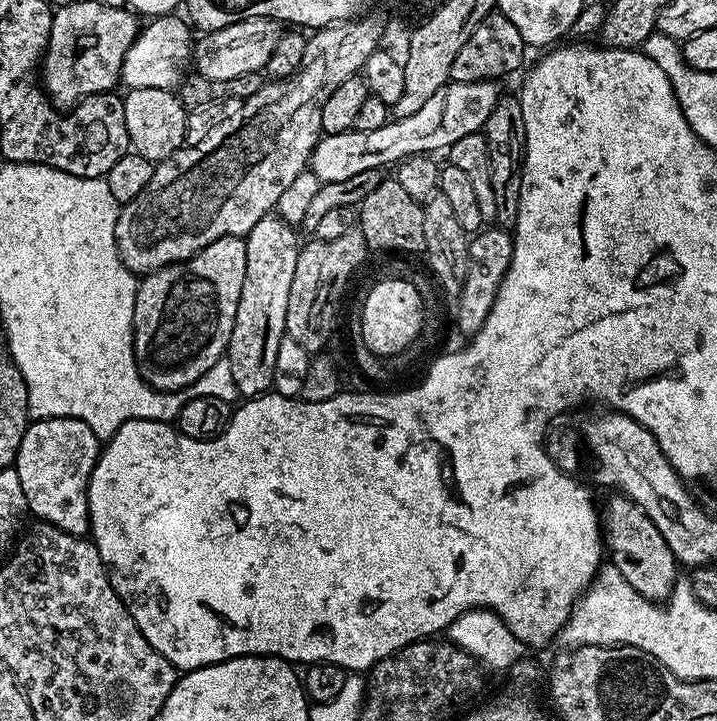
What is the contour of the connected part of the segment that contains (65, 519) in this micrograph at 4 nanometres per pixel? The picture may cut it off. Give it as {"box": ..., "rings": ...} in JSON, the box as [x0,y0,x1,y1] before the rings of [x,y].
{"box":[15,416,102,537],"rings":[[[51,416],[45,420],[32,420],[22,442],[18,446],[15,469],[18,482],[22,482],[22,494],[26,494],[28,512],[36,515],[37,521],[53,524],[71,536],[87,537],[90,532],[90,514],[88,513],[88,483],[94,466],[102,451],[102,441],[96,437],[94,430],[73,416]]]}

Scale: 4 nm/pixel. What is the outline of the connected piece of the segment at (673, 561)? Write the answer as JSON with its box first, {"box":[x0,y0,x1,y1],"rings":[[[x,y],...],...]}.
{"box":[602,494,678,602],"rings":[[[615,494],[602,504],[602,536],[606,548],[612,551],[611,567],[617,568],[634,586],[634,590],[642,597],[653,602],[667,601],[676,589],[678,579],[678,561],[676,555],[666,546],[666,538],[658,534],[658,526],[650,522],[642,506],[634,503],[629,496]]]}

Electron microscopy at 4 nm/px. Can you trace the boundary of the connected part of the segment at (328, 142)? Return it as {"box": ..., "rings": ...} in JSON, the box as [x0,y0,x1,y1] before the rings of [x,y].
{"box":[310,80,502,184],"rings":[[[452,80],[434,90],[430,99],[419,108],[418,114],[410,114],[410,118],[392,120],[380,129],[369,132],[349,130],[333,136],[321,135],[312,152],[310,170],[325,184],[346,182],[346,178],[354,178],[354,174],[362,174],[366,170],[384,170],[387,164],[399,165],[401,160],[409,156],[436,154],[439,148],[440,151],[447,150],[454,142],[458,142],[458,138],[466,138],[466,134],[483,129],[502,95],[500,86],[494,80]]]}

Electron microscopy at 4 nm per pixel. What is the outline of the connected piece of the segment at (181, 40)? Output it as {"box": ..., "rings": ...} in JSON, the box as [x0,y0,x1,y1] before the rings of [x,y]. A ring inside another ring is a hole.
{"box":[121,13,194,89],"rings":[[[175,13],[151,19],[145,29],[137,33],[135,42],[123,60],[121,83],[127,89],[177,89],[184,79],[186,66],[194,54],[194,35],[189,21]],[[192,31],[192,32],[191,32]]]}

